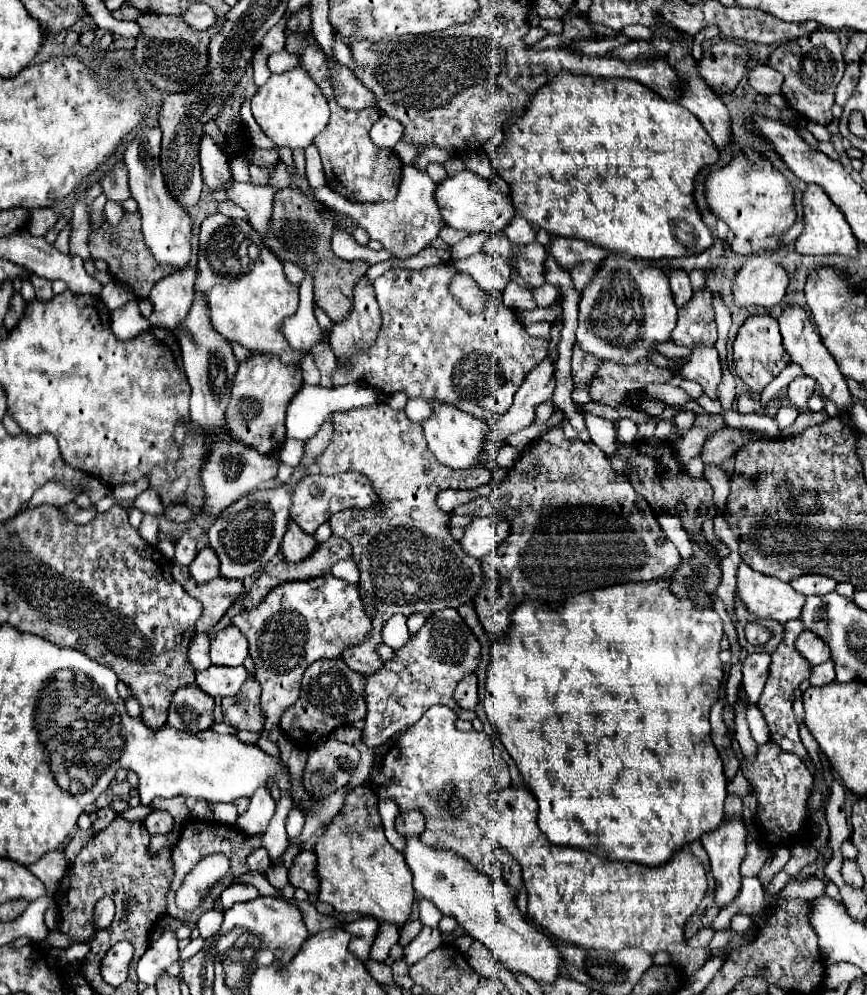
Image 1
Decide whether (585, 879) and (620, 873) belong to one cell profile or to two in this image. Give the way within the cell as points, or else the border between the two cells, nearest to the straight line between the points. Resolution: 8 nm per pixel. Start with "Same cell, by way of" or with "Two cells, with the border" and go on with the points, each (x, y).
Same cell, by way of (603, 883)

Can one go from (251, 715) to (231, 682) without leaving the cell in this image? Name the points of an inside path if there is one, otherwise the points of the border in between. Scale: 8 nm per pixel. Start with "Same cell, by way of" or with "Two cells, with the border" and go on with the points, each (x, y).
Two cells, with the border (223, 698), (236, 695), (241, 690), (241, 687), (246, 683), (246, 680), (250, 676)

